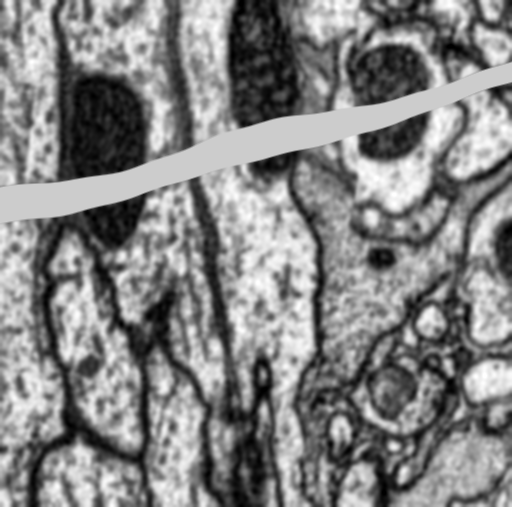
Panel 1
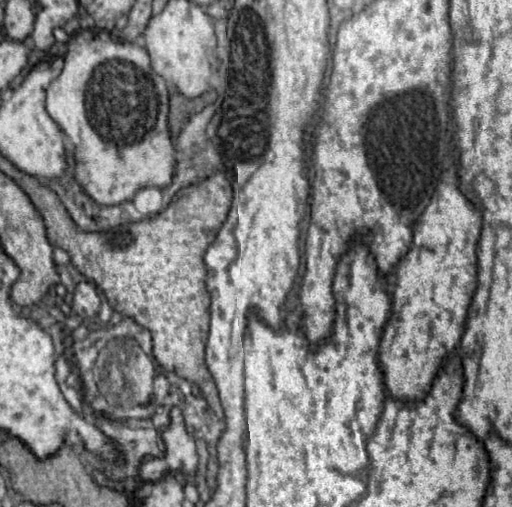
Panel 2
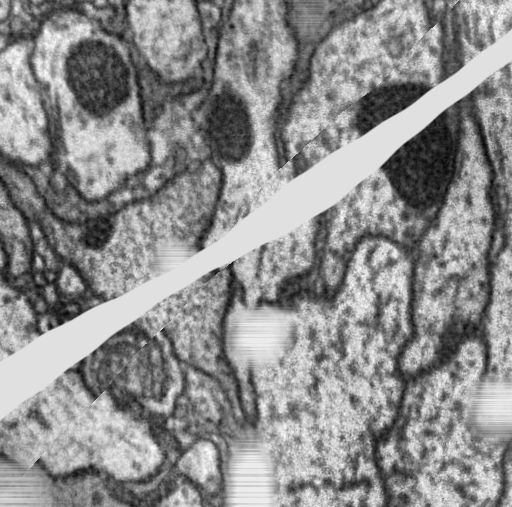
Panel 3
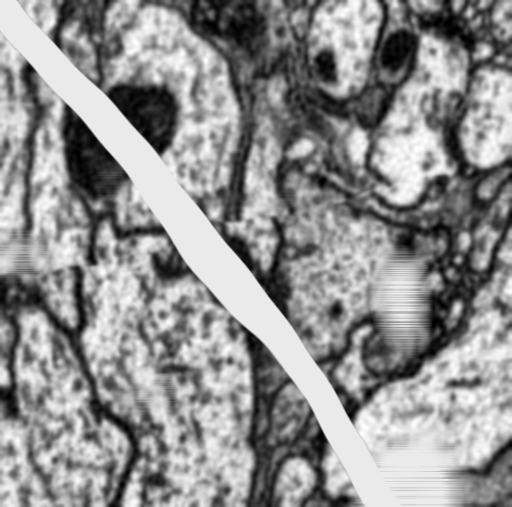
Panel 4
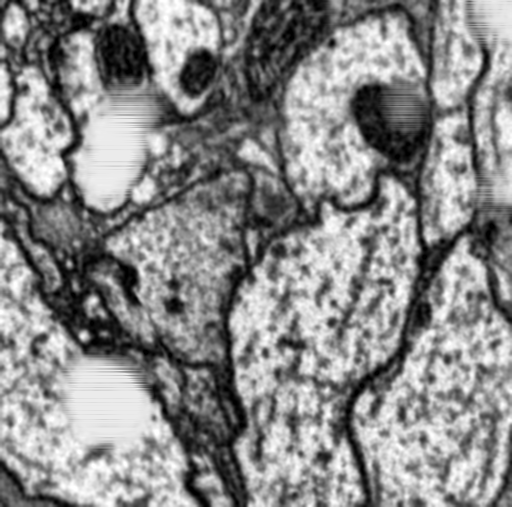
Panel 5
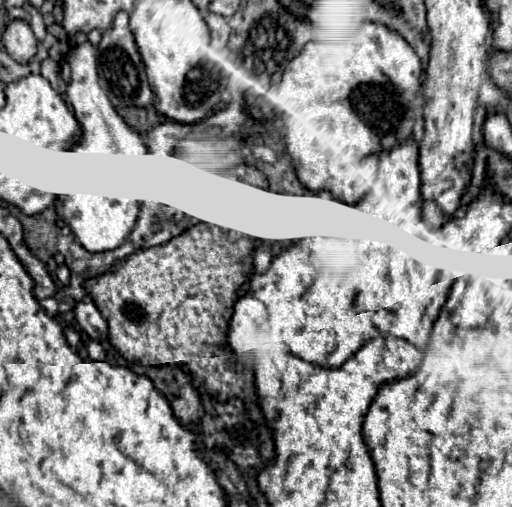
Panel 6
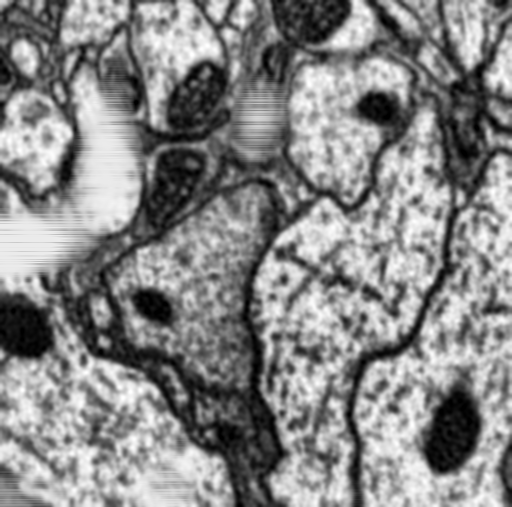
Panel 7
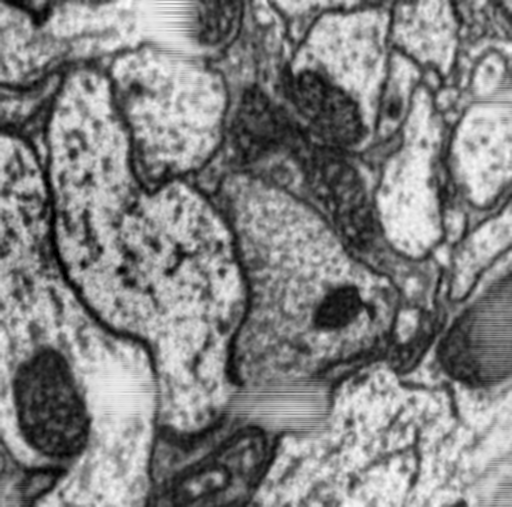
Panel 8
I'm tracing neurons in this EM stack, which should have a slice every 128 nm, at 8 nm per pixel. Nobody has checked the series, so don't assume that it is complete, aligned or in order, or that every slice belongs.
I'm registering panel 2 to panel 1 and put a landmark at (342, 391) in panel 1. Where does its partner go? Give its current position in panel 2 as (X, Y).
(170, 377)

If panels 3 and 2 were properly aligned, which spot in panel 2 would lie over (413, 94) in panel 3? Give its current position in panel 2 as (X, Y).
(413, 98)

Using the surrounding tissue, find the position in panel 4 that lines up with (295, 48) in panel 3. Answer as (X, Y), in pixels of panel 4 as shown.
(225, 42)

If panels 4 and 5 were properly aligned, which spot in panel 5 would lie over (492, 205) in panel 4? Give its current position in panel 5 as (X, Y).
(27, 221)

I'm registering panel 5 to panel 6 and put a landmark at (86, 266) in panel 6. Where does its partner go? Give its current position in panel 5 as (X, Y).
(98, 256)

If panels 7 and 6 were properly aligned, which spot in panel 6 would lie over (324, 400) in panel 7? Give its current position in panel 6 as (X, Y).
(336, 412)

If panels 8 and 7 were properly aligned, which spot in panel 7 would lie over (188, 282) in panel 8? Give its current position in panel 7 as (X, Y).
(319, 290)

